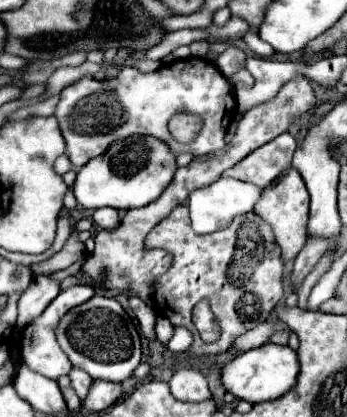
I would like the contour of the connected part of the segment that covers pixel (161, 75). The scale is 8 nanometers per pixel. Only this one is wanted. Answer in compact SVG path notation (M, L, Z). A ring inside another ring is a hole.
M186 58L150 74L142 74L136 68L124 68L118 74L120 76L112 80L82 78L60 92L56 118L66 140L66 154L74 168L82 168L114 140L132 134L152 134L168 142L176 154L192 152L194 156L202 156L226 146L224 136L232 124L232 116L236 116L236 100L234 88L212 60ZM176 112L202 118L202 130L190 144L180 144L168 130L168 122Z

